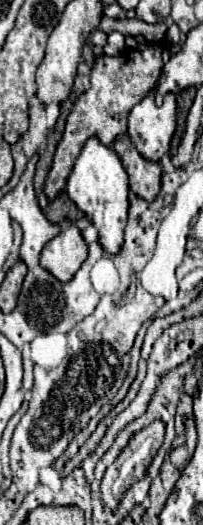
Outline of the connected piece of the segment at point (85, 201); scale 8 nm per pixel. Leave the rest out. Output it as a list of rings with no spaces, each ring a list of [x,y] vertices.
[[[90,138],[84,144],[84,148],[72,168],[72,174],[66,184],[66,192],[68,192],[70,200],[96,226],[96,230],[100,234],[100,246],[104,248],[104,252],[118,254],[124,244],[124,228],[126,228],[128,206],[130,206],[128,204],[128,176],[122,168],[118,154],[112,148],[102,146],[98,142],[98,138]]]

